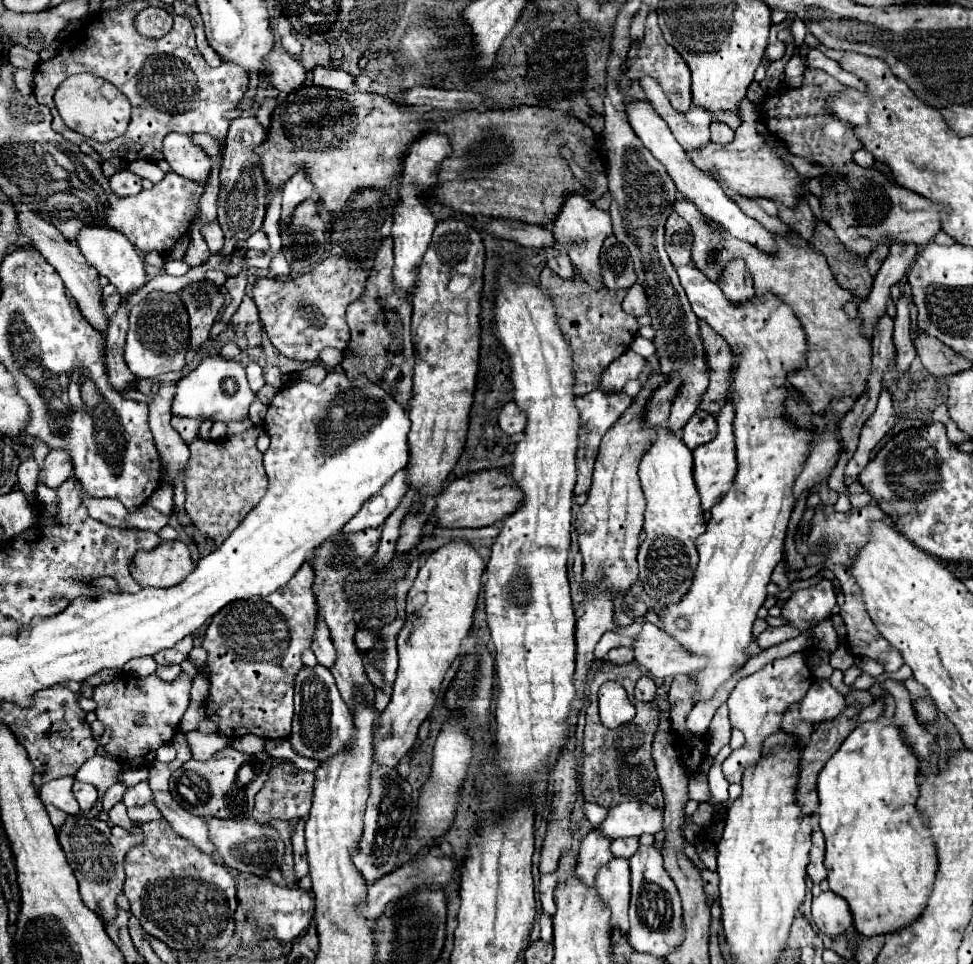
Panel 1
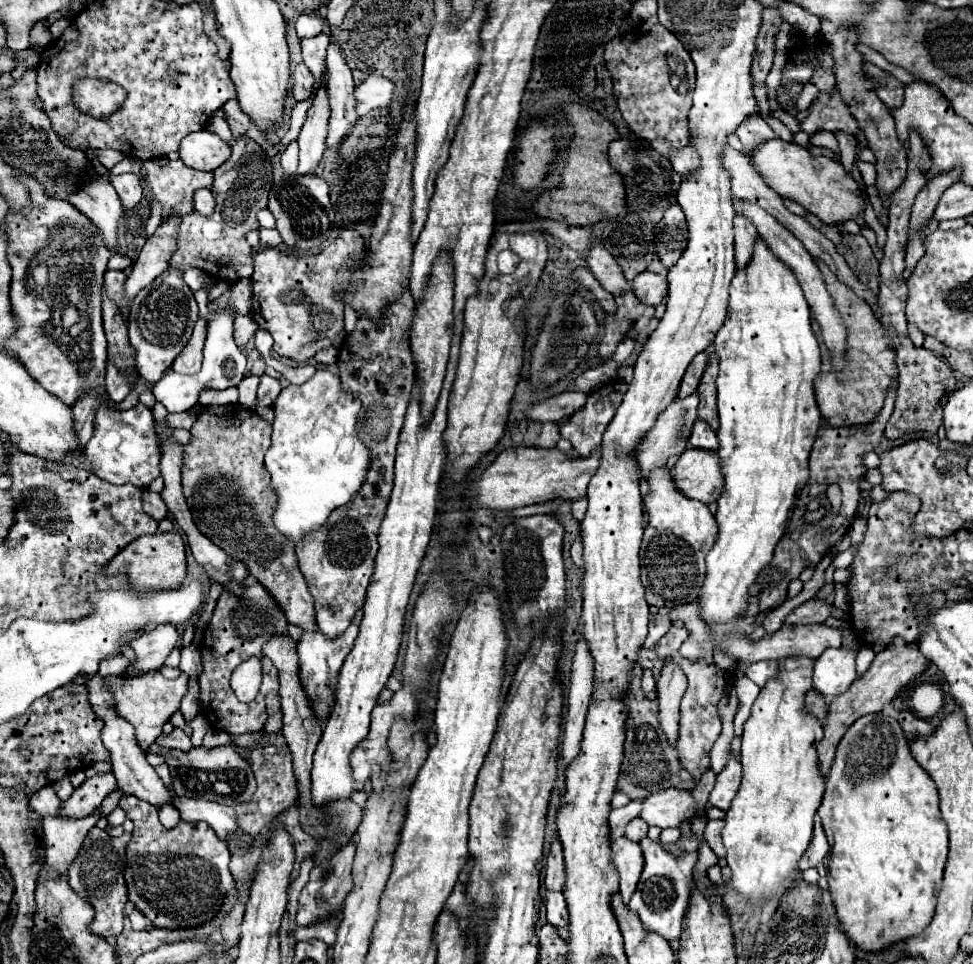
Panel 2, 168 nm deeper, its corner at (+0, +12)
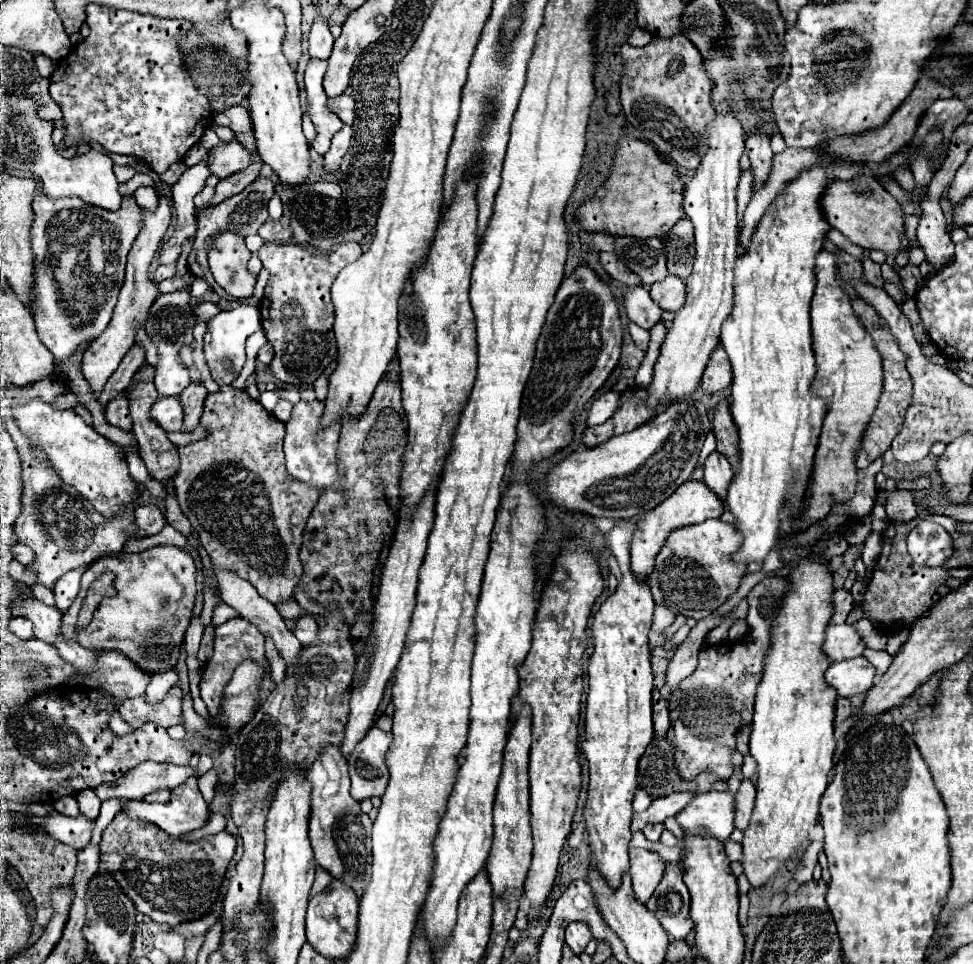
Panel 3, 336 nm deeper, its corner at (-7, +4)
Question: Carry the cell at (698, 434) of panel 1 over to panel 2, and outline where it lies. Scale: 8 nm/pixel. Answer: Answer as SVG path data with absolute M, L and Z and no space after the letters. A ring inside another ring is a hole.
M697 419L697 423L693 425L689 443L693 447L701 447L701 449L717 449L717 445L719 445L717 433L705 421L701 421L701 419Z

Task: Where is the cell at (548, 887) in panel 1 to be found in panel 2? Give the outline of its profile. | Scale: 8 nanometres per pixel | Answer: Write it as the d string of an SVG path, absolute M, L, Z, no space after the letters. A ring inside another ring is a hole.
M547 891L545 897L545 907L547 907L547 923L551 925L567 925L567 903L561 891Z

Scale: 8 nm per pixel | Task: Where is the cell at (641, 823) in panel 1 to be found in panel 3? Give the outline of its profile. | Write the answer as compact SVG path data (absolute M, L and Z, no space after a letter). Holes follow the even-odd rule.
M710 791L696 795L694 801L676 815L676 821L686 833L698 835L708 831L720 841L726 841L734 831L734 799L730 791Z

